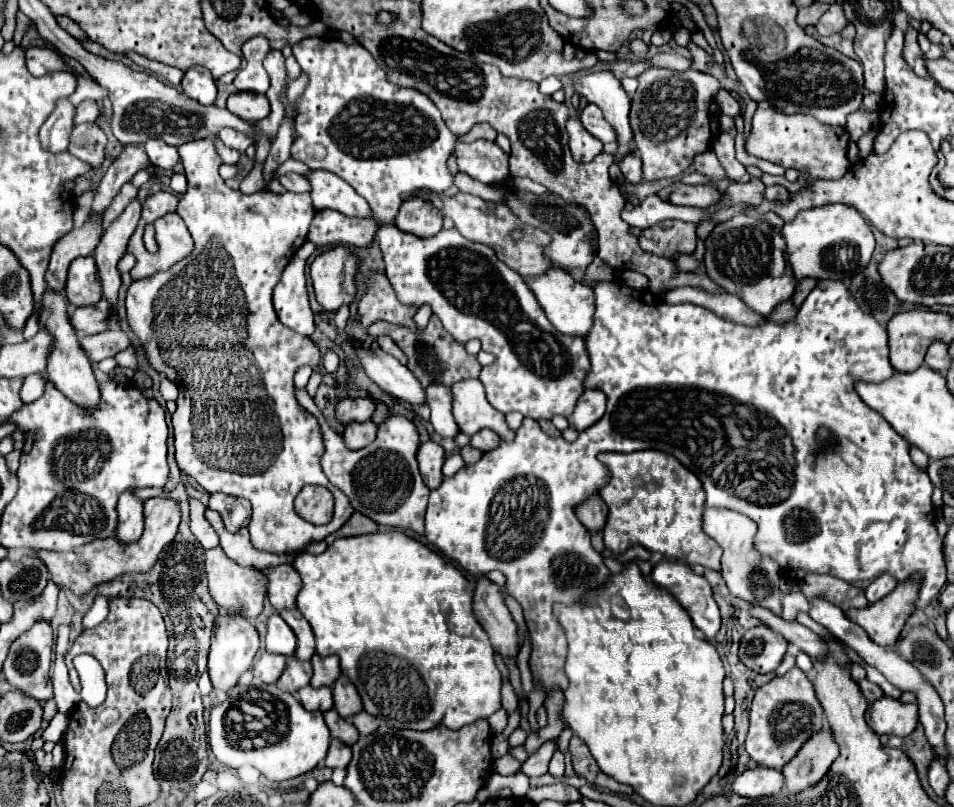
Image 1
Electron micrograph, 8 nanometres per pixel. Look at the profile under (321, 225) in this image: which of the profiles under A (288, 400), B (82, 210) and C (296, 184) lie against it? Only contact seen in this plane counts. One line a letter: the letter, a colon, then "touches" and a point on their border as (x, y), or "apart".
A: touches (310, 225)
B: apart
C: apart

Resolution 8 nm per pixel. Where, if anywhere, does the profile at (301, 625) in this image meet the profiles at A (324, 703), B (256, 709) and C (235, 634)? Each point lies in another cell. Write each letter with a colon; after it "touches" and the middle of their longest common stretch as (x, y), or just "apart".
A: apart
B: apart
C: apart

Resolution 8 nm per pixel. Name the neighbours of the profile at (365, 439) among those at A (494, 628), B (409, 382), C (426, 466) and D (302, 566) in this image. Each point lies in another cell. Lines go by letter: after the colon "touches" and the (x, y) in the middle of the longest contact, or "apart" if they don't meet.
A: apart
B: apart
C: apart
D: apart

